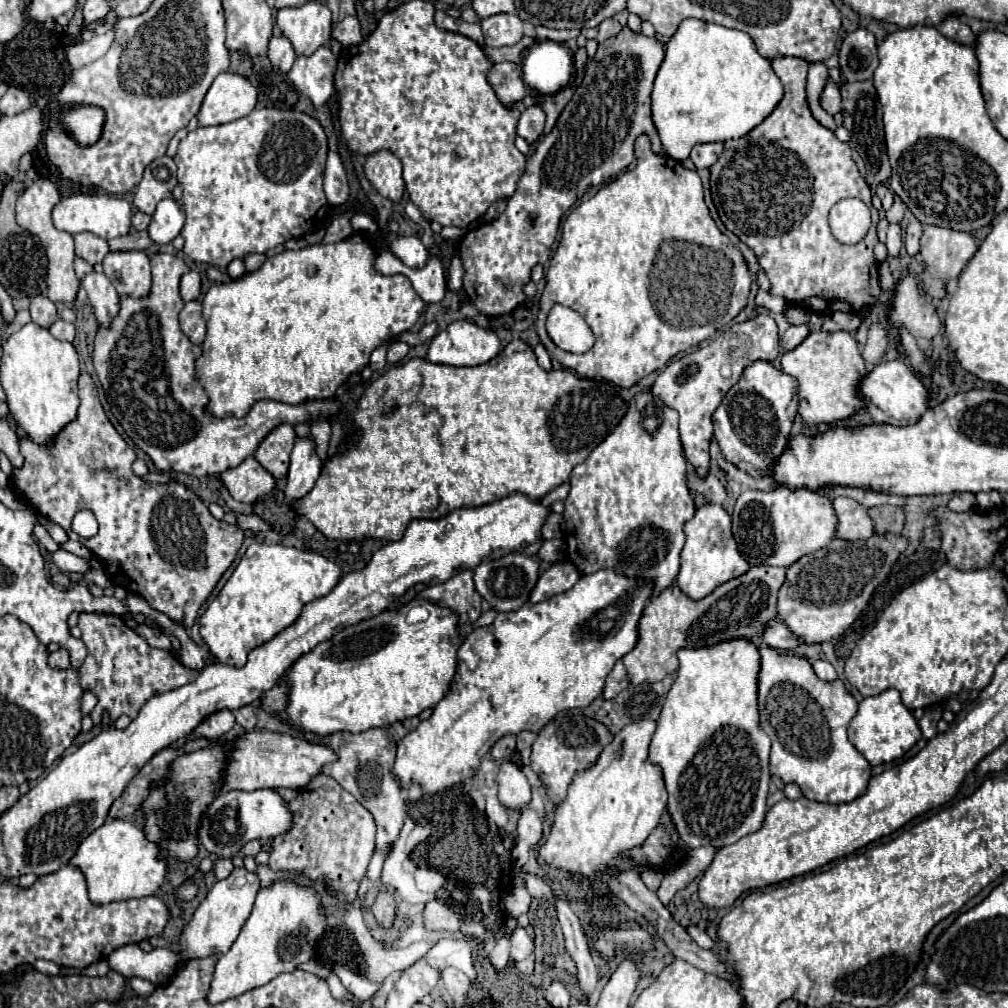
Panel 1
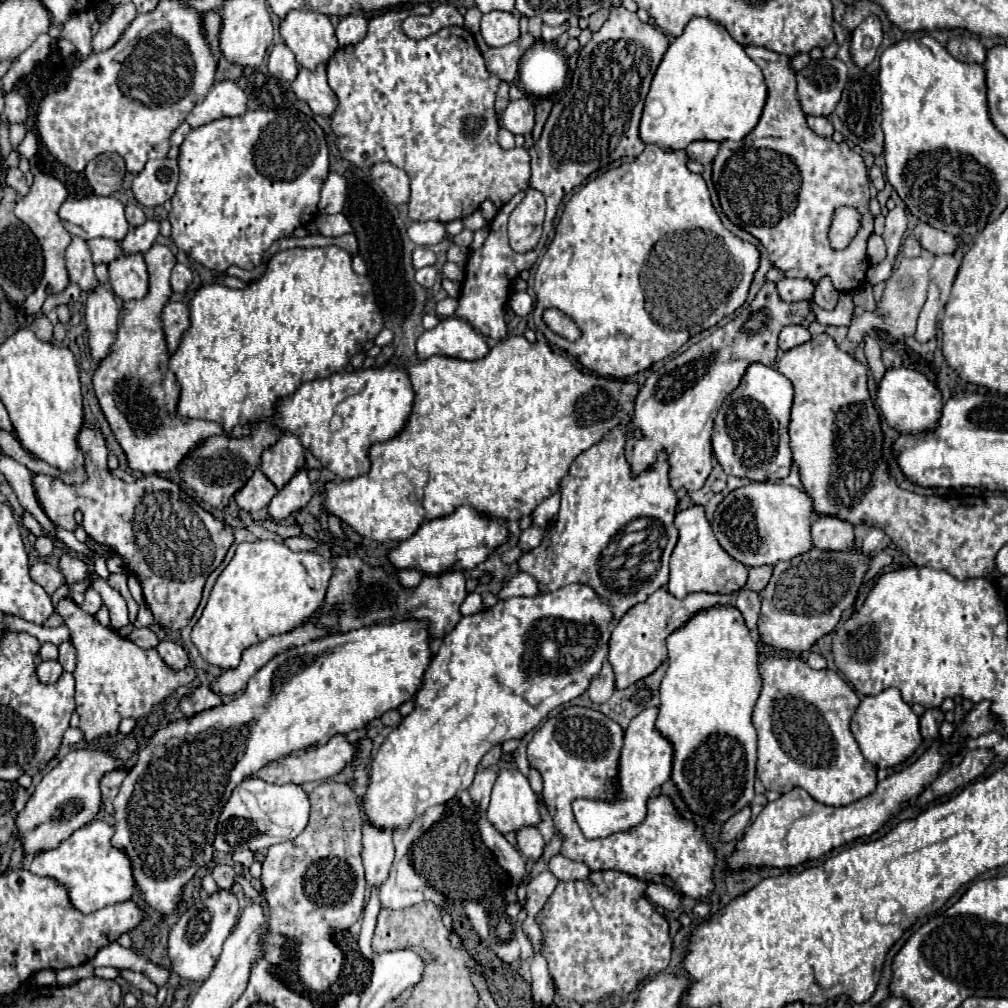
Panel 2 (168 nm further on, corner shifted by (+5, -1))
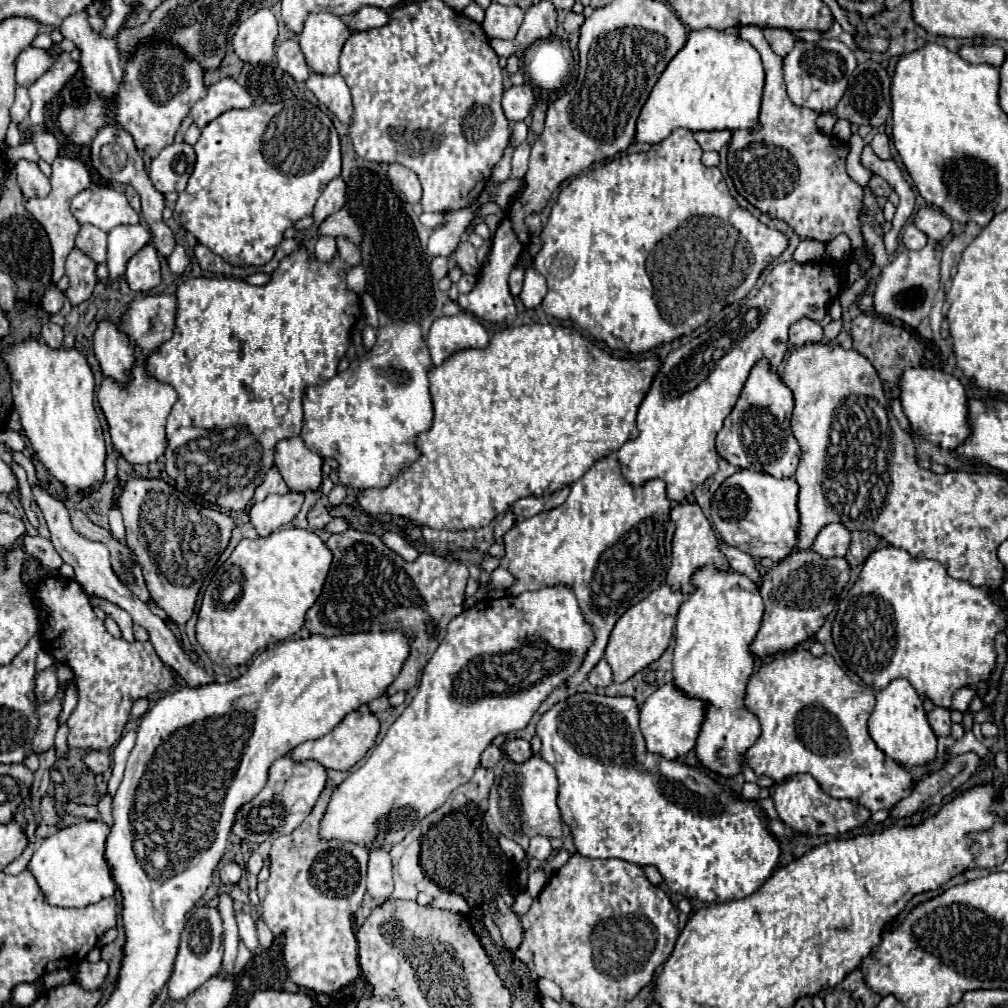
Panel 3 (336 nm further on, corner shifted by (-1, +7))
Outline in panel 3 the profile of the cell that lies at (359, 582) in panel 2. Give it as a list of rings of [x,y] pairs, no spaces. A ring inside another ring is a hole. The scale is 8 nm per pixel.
[[[354,528],[342,534],[330,534],[326,546],[332,550],[334,560],[328,572],[326,584],[314,606],[308,610],[308,632],[320,636],[340,636],[340,634],[356,634],[356,632],[380,632],[380,630],[400,630],[410,638],[410,656],[406,658],[400,674],[388,686],[386,696],[396,692],[408,692],[416,686],[420,670],[428,664],[430,656],[446,636],[448,622],[462,612],[464,588],[468,582],[468,568],[458,560],[446,560],[436,554],[422,552],[414,562],[406,562],[396,552],[392,552],[378,536],[368,532],[358,532]]]

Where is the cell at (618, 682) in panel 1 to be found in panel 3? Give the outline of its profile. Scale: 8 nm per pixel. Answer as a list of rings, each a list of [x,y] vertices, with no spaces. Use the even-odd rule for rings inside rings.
[[[602,658],[596,666],[594,666],[594,670],[588,674],[588,682],[592,684],[592,686],[608,686],[610,682],[612,682],[612,670],[610,670],[610,666],[608,666],[608,662]]]

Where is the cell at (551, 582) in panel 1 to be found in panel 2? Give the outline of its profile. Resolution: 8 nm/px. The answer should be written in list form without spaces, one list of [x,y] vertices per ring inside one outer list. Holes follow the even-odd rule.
[[[520,572],[500,590],[498,596],[502,600],[508,600],[508,598],[514,598],[514,596],[536,596],[536,594],[540,594],[538,580],[530,574],[526,574],[526,572]]]

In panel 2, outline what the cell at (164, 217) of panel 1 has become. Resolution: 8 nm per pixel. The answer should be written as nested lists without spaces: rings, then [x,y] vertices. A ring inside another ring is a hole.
[[[152,218],[152,220],[146,220],[142,226],[136,226],[132,228],[124,240],[122,240],[122,248],[124,248],[124,254],[136,254],[136,252],[148,252],[156,238],[160,234],[160,220]]]

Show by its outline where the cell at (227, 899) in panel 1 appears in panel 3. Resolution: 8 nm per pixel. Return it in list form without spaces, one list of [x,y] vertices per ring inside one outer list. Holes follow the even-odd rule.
[[[208,908],[208,910],[192,910],[190,912],[190,920],[186,930],[182,932],[182,942],[180,942],[180,950],[176,956],[176,964],[174,964],[174,974],[168,982],[168,996],[174,1002],[184,1000],[188,994],[192,994],[196,988],[200,988],[206,980],[210,980],[220,964],[222,964],[222,954],[224,954],[224,936],[222,936],[222,918],[218,914],[216,908]]]

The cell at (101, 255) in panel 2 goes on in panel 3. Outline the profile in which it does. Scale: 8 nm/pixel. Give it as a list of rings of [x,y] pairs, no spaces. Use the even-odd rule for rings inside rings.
[[[82,224],[80,232],[76,236],[76,248],[82,250],[96,264],[106,262],[106,232],[102,232],[96,226]]]

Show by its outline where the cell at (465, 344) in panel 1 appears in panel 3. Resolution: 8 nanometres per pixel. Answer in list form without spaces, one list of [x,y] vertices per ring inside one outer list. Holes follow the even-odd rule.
[[[472,314],[440,316],[434,320],[430,334],[426,338],[434,366],[440,366],[452,354],[466,348],[484,348],[490,336],[484,326],[474,320]]]

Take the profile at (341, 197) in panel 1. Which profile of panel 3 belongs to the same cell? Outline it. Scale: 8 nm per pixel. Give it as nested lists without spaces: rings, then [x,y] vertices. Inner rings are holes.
[[[334,178],[328,182],[328,186],[324,188],[322,196],[318,198],[316,206],[314,206],[314,220],[322,222],[324,218],[328,218],[330,214],[338,212],[346,202],[346,184],[342,178]]]

